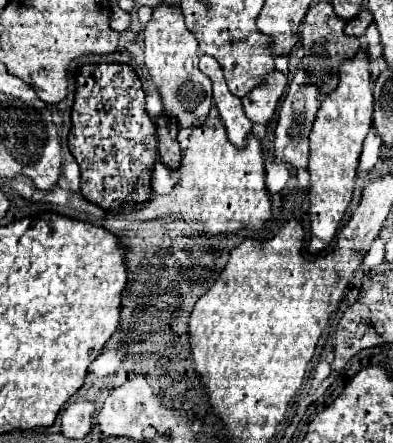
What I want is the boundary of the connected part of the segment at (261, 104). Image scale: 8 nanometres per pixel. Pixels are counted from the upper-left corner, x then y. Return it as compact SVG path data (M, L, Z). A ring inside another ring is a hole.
M273 71L259 89L253 89L247 97L243 97L245 115L257 125L269 125L285 87L287 77L279 71Z

